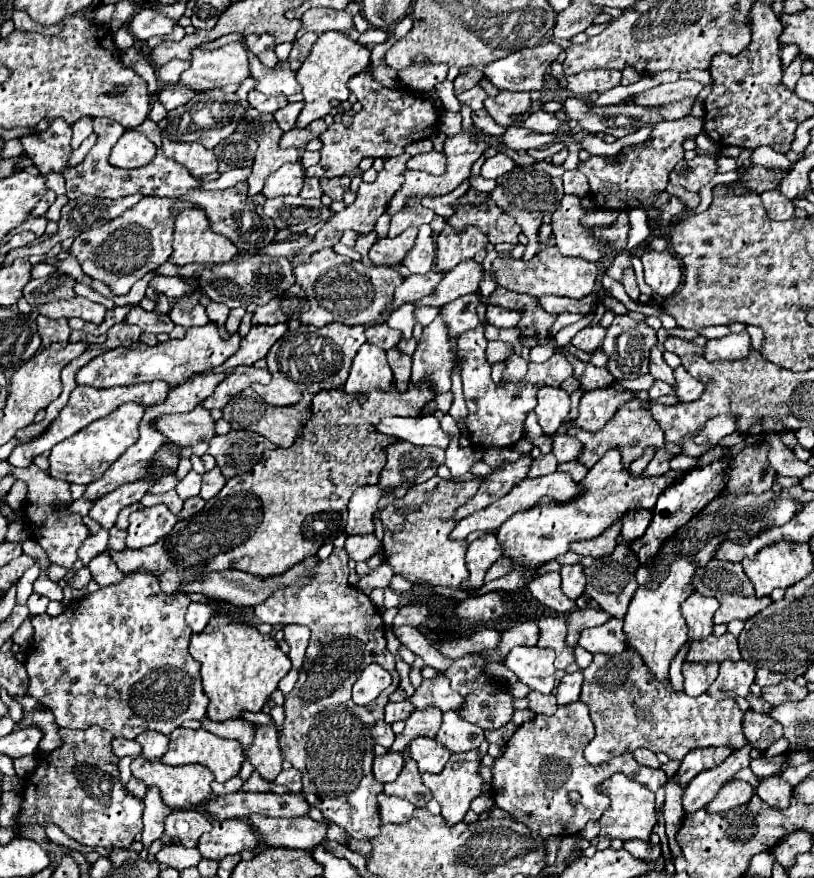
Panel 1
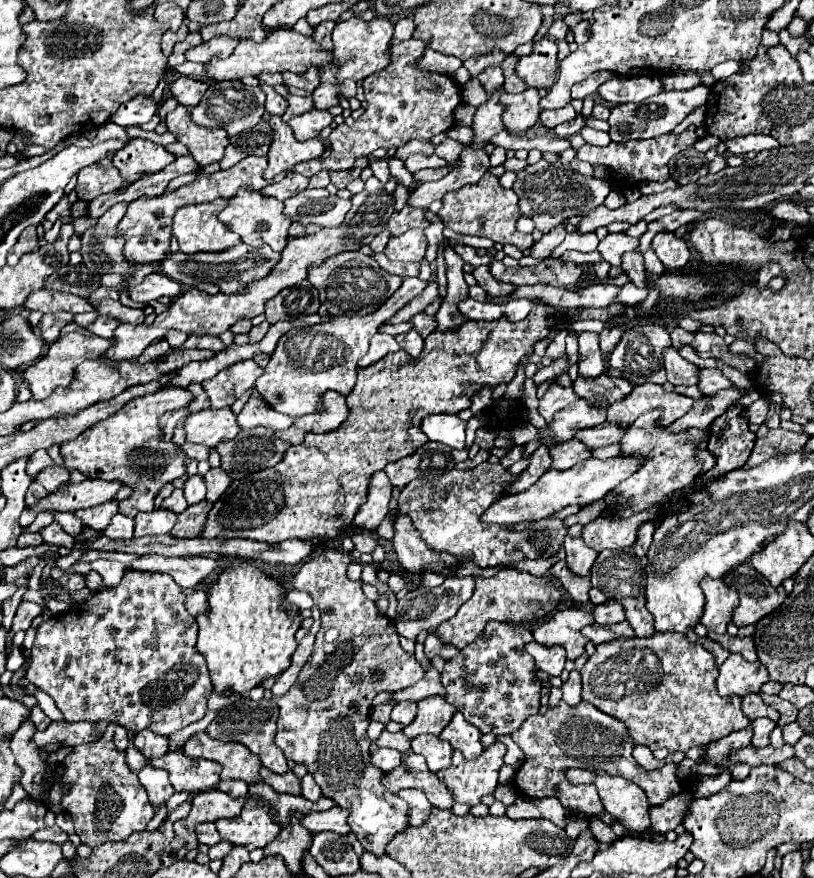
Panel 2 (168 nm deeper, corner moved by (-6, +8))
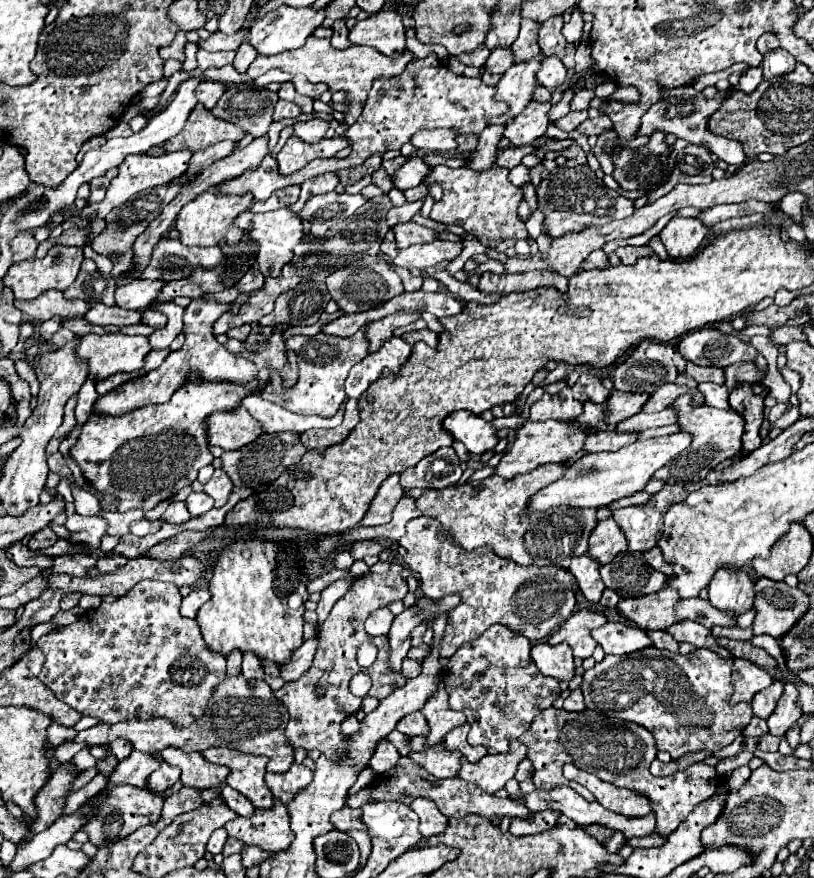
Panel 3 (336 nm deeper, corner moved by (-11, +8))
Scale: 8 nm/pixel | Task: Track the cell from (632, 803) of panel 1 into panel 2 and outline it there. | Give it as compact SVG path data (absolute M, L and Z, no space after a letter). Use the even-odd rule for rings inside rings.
M572 768L566 778L572 784L596 784L604 810L612 814L626 830L640 834L650 828L648 796L634 782L618 776L598 776L576 768Z

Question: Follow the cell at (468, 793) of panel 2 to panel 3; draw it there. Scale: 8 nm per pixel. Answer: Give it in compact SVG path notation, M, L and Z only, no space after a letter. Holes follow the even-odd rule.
M515 740L515 744L511 744L511 750L505 754L487 754L475 764L461 760L459 778L473 782L487 794L495 794L505 786L507 780L515 776L517 766L525 758L525 754L527 754L527 746Z

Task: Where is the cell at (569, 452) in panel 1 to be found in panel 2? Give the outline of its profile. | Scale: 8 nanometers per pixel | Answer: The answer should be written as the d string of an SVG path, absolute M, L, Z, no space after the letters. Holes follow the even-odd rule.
M600 424L600 426L594 426L594 428L582 428L574 434L576 440L580 440L588 450L594 450L594 448L602 448L602 446L610 446L610 444L616 444L620 442L622 438L622 428L614 426L614 424Z

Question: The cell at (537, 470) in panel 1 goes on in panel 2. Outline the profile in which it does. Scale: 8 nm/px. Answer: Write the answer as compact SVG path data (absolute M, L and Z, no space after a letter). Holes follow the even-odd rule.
M566 440L550 448L550 458L552 458L552 468L556 470L566 470L578 464L580 460L590 458L590 450L580 440Z

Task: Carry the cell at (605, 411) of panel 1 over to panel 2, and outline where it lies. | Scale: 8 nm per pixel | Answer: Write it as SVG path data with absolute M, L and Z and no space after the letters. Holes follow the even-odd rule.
M578 398L574 404L564 408L558 416L554 416L554 424L548 424L546 430L540 430L542 440L548 436L556 436L556 442L570 440L578 428L592 428L606 422L606 404L588 404L586 400Z

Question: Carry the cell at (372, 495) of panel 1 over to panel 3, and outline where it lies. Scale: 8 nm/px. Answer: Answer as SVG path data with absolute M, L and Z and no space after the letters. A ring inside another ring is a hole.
M393 474L381 484L377 496L371 500L369 510L361 520L361 526L379 526L391 522L391 512L395 504L401 500L401 496L403 488L399 484L399 474Z

